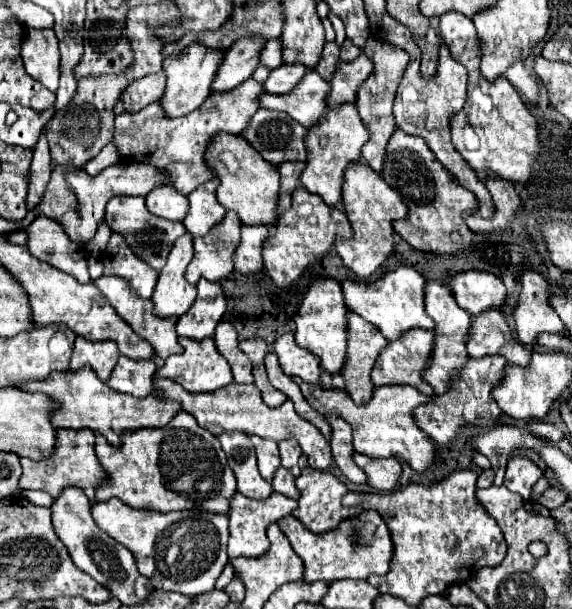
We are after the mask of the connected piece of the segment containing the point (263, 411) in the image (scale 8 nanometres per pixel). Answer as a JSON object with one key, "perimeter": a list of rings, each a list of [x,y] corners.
{"perimeter":[[[156,379],[152,393],[156,397],[162,397],[162,399],[166,397],[166,399],[178,401],[186,413],[192,413],[196,417],[200,427],[212,431],[214,435],[218,435],[222,431],[244,431],[244,433],[258,435],[262,439],[272,439],[272,441],[296,439],[300,443],[304,455],[308,457],[308,463],[312,469],[328,471],[334,467],[332,455],[330,455],[330,445],[324,439],[324,435],[320,433],[320,429],[316,429],[312,423],[302,419],[294,411],[294,405],[290,401],[286,401],[284,405],[274,407],[274,409],[264,405],[262,395],[260,395],[256,385],[230,383],[218,391],[212,391],[212,393],[190,393],[180,383],[176,383],[172,379]]]}

